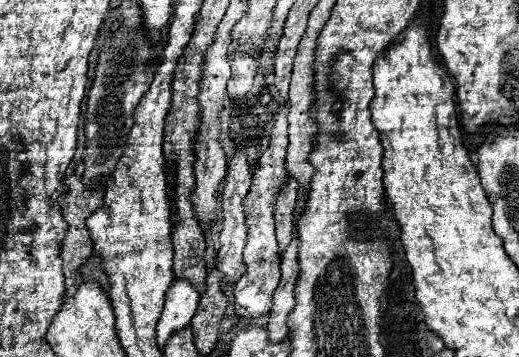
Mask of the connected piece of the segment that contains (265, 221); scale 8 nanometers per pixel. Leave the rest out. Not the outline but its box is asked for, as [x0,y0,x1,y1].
[234,106,288,320]

